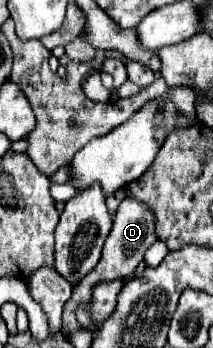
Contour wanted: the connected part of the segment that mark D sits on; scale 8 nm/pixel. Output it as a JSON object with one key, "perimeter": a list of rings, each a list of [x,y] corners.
{"perimeter":[[[126,198],[120,202],[116,214],[114,214],[114,220],[112,220],[112,230],[104,242],[104,248],[102,248],[102,258],[98,262],[98,266],[88,274],[84,276],[84,280],[80,280],[80,284],[74,288],[72,292],[72,298],[66,302],[64,306],[64,316],[62,316],[62,328],[64,330],[80,330],[76,318],[74,318],[74,310],[80,306],[80,304],[88,304],[90,302],[90,294],[92,294],[92,286],[96,282],[104,282],[104,280],[128,280],[134,276],[134,270],[138,266],[138,262],[144,258],[144,252],[158,240],[156,236],[156,228],[154,228],[154,222],[156,222],[156,216],[152,210],[148,210],[148,206],[136,198]]]}

